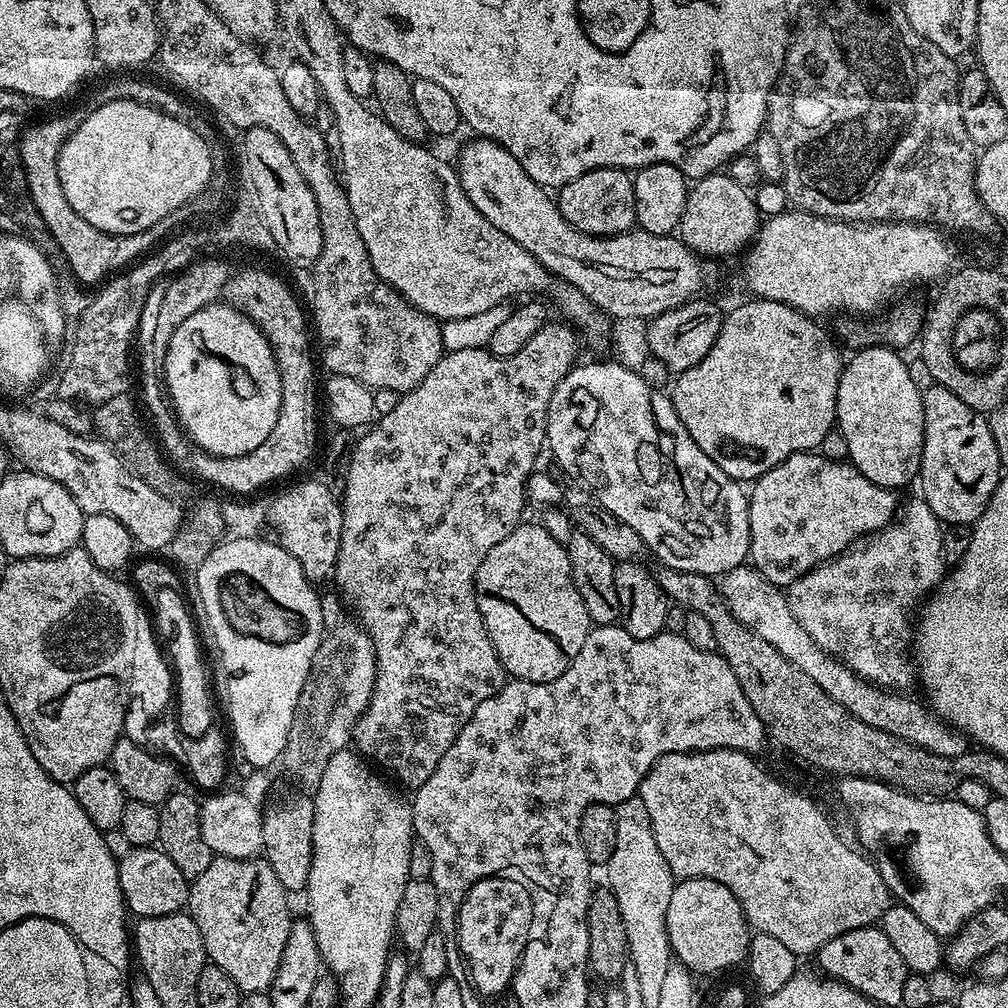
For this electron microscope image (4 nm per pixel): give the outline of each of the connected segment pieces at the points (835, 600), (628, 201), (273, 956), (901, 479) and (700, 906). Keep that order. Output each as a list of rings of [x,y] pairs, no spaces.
[[[922,498],[915,499],[905,508],[903,505],[898,512],[899,518],[885,526],[881,532],[874,532],[863,540],[856,541],[848,551],[841,552],[825,564],[819,564],[801,580],[795,580],[786,588],[794,618],[798,618],[798,622],[804,627],[806,634],[814,638],[816,645],[823,652],[830,652],[839,658],[856,675],[880,686],[888,686],[891,680],[907,674],[908,664],[900,657],[900,652],[907,648],[909,651],[910,648],[910,621],[928,597],[939,588],[946,575],[942,554],[945,525],[940,523],[934,510],[930,510],[930,506],[926,506]]]
[[[599,168],[574,178],[574,182],[565,184],[558,192],[560,212],[578,230],[591,236],[616,236],[619,232],[631,232],[636,224],[636,185],[633,177],[623,168]]]
[[[216,856],[210,866],[206,866],[206,871],[191,881],[186,911],[198,926],[198,934],[202,934],[205,957],[211,963],[222,966],[222,970],[226,970],[226,974],[238,982],[241,993],[267,992],[272,985],[294,919],[294,913],[288,909],[288,900],[290,893],[284,889],[282,882],[278,882],[278,874],[274,874],[274,870],[263,858],[239,860]]]
[[[869,346],[851,353],[852,357],[847,357],[846,363],[840,370],[840,381],[838,382],[838,398],[836,399],[836,422],[835,427],[840,430],[842,437],[846,438],[847,449],[849,450],[848,460],[852,467],[857,468],[870,482],[874,482],[883,488],[901,490],[908,483],[915,481],[920,475],[920,463],[922,462],[922,446],[924,445],[924,398],[922,389],[914,386],[914,381],[910,379],[908,360],[905,359],[897,349],[886,348],[883,346]]]
[[[710,878],[680,880],[673,887],[670,906],[666,906],[666,934],[673,957],[693,974],[732,968],[748,955],[750,925],[738,898]]]

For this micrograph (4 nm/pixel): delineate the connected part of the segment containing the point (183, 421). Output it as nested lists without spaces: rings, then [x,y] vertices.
[[[228,302],[204,304],[197,312],[189,311],[185,321],[174,330],[166,350],[164,387],[185,434],[210,455],[240,456],[257,450],[270,437],[274,424],[278,422],[282,385],[272,347],[260,327],[245,312]]]

